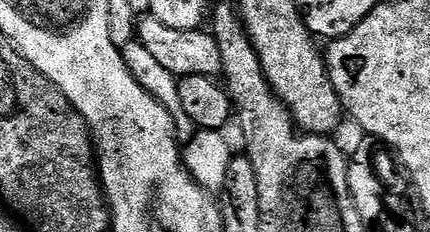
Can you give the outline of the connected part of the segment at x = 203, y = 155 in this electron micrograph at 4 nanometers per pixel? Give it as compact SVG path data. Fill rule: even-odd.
M137 42L126 44L120 51L132 78L136 78L136 82L140 82L140 86L144 86L144 90L148 90L148 94L152 94L152 98L156 98L156 102L160 102L160 106L164 106L164 110L168 110L168 114L174 119L175 133L179 141L185 142L182 161L186 164L187 170L193 174L195 182L207 190L225 189L232 151L230 152L229 142L222 137L223 133L196 131L192 118L184 114L184 105L180 102L179 77L164 70L164 66L160 66L160 62L156 62L156 57L150 51L144 50L142 44ZM186 140L190 141L186 144Z

